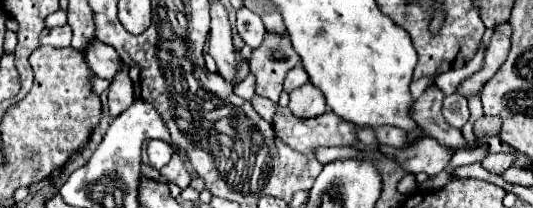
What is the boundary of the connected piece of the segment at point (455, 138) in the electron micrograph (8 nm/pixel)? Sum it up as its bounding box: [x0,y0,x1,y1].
[412,85,472,151]

